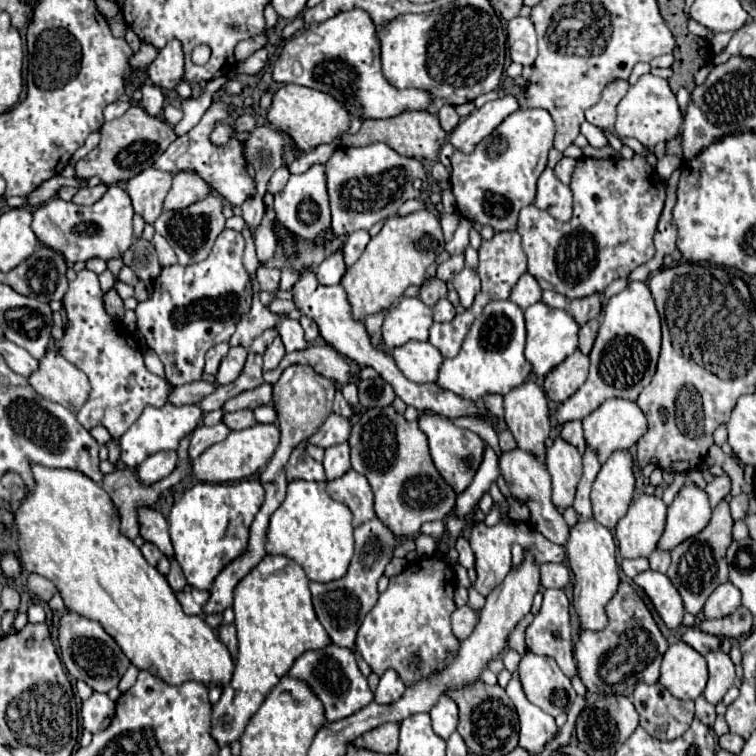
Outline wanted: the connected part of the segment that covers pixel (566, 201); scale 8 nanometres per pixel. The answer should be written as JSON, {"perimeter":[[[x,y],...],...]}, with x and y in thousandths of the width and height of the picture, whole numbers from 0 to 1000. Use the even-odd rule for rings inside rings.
{"perimeter":[[[720,224],[712,237],[712,255],[706,271],[725,279],[738,292],[754,292],[757,287],[757,253],[751,245],[741,242],[730,224]]]}

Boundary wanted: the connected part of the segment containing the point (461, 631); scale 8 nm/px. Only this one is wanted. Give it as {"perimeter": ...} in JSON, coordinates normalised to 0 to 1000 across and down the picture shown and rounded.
{"perimeter":[[[619,800],[606,803],[606,806],[598,811],[598,837],[601,837],[608,848],[616,845],[616,843],[627,835],[630,824],[632,824],[632,816],[630,816],[630,811],[627,811]]]}

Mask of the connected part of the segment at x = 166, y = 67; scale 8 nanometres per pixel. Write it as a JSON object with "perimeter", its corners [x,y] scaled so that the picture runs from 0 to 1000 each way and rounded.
{"perimeter":[[[235,52],[220,57],[220,62],[209,67],[209,75],[196,86],[193,94],[204,112],[214,118],[230,118],[230,112],[243,99],[243,70]]]}

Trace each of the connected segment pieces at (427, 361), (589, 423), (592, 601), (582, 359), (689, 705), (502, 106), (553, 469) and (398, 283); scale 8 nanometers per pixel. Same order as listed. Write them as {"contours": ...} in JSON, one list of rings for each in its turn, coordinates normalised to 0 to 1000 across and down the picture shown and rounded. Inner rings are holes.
{"contours":[[[[542,451],[532,459],[519,462],[519,470],[526,488],[548,507],[574,507],[587,478],[585,467],[566,451]]],[[[802,528],[791,541],[786,541],[772,557],[775,586],[788,597],[794,612],[799,612],[810,597],[833,594],[854,573],[854,552],[841,530],[831,528]]],[[[788,687],[765,689],[759,697],[754,697],[754,708],[749,716],[749,731],[751,731],[754,753],[759,755],[759,763],[762,763],[759,803],[762,803],[767,827],[783,835],[799,832],[804,824],[799,803],[812,790],[817,771],[820,771],[812,708],[804,697],[794,694]]],[[[765,462],[751,470],[738,485],[733,485],[733,491],[720,499],[720,517],[725,528],[743,533],[759,522],[759,517],[765,517],[765,512],[770,512],[778,499],[778,483],[780,475]]],[[[844,903],[833,925],[847,946],[847,959],[873,980],[899,975],[918,951],[918,927],[889,922],[873,903]]],[[[667,123],[656,134],[643,136],[640,142],[624,147],[606,168],[595,176],[595,189],[608,200],[624,200],[643,179],[648,179],[672,152],[688,144],[688,136],[680,126]]],[[[743,578],[722,599],[722,615],[730,628],[730,665],[749,673],[759,665],[765,634],[770,631],[770,604],[759,589]]],[[[561,276],[534,287],[519,284],[511,290],[503,308],[489,316],[476,343],[452,366],[452,380],[458,382],[468,419],[481,422],[484,417],[513,409],[532,393],[537,380],[556,377],[566,351],[577,345],[579,332],[587,332],[587,313],[582,290],[574,279]]]]}

